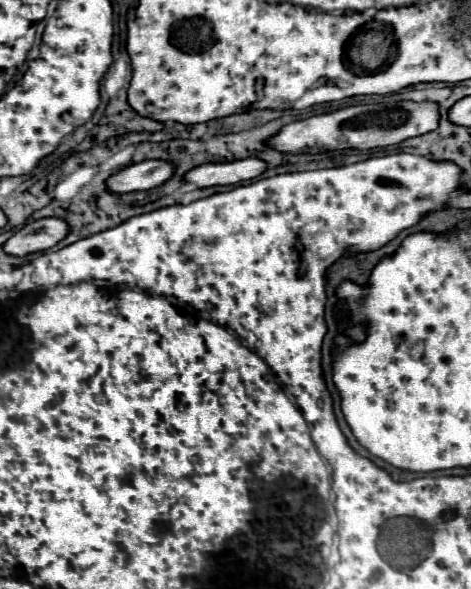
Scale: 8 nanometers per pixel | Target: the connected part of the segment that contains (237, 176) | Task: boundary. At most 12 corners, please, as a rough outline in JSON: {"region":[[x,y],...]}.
{"region":[[261,159],[207,163],[185,173],[199,189],[237,185],[267,169]]}

